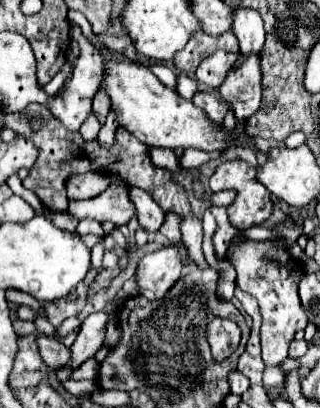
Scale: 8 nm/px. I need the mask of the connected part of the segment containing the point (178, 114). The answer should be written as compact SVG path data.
M125 57L107 59L105 69L109 77L103 85L105 93L111 97L111 109L117 113L119 125L125 127L131 135L135 135L141 143L149 147L163 147L175 151L179 149L199 149L199 151L227 151L231 147L255 149L255 137L247 133L239 133L237 129L227 131L221 123L215 123L197 109L191 101L179 97L175 89L165 87L149 69L129 63Z

